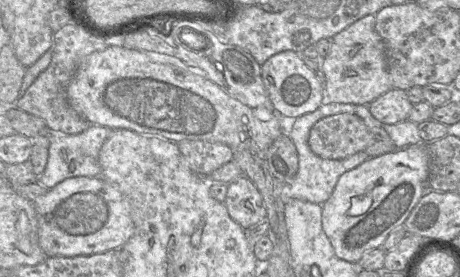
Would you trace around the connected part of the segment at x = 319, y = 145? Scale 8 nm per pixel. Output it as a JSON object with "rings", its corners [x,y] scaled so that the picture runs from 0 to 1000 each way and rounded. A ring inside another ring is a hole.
{"rings":[[[761,408],[717,415],[687,440],[674,473],[672,523],[693,567],[724,578],[750,574],[778,549],[793,549],[802,567],[820,567],[861,538],[839,469],[802,455],[787,426]]]}

